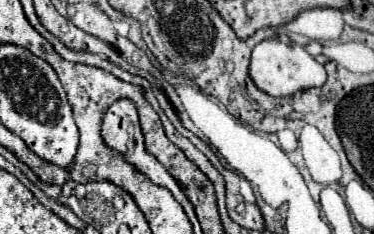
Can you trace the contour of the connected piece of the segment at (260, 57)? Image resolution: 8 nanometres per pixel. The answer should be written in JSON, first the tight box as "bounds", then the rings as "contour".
{"bounds":[249,38,327,96],"contour":[[[267,38],[253,48],[249,76],[253,78],[259,90],[271,96],[293,96],[299,90],[323,86],[327,78],[323,64],[319,64],[303,46],[281,38]]]}

